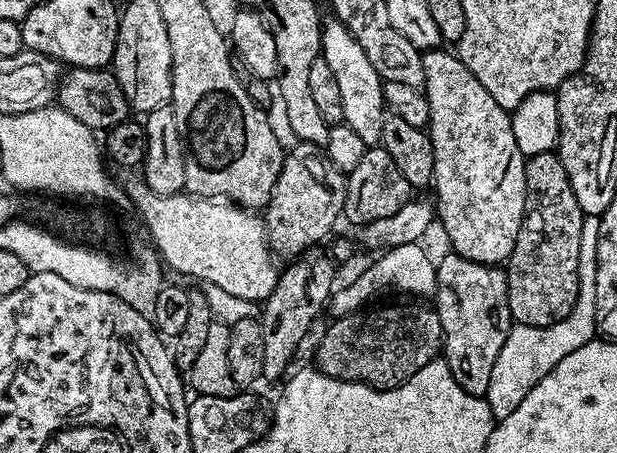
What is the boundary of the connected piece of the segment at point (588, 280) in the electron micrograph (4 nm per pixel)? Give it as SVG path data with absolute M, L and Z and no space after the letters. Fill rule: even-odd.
M584 215L581 225L580 267L578 268L578 298L572 311L560 323L552 323L548 327L528 327L511 324L508 339L504 339L504 347L500 347L500 355L496 355L496 364L492 366L492 380L488 382L485 399L492 411L495 422L508 419L520 403L528 396L528 391L565 359L572 351L580 351L588 342L595 340L598 333L596 319L596 251L599 243L601 217Z

